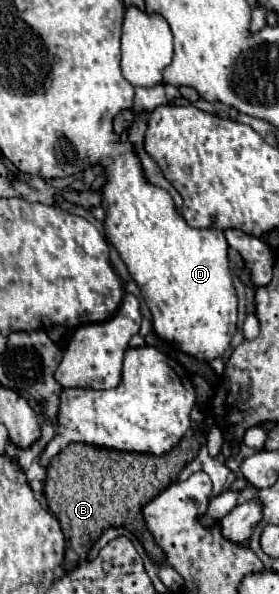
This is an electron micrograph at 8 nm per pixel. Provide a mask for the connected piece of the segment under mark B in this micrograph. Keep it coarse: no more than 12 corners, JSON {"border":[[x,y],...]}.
{"border":[[204,437],[162,457],[70,443],[46,467],[66,571],[108,527],[154,565],[166,555],[140,511],[196,457]]}

